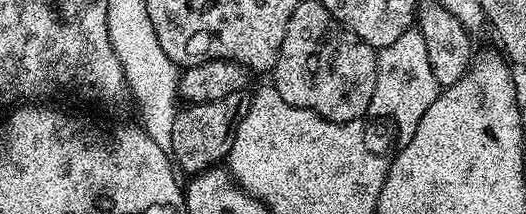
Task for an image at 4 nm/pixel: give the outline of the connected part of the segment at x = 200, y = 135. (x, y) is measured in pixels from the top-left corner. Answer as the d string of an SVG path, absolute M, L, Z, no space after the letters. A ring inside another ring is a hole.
M247 91L229 93L229 97L221 97L221 101L193 103L176 110L173 121L173 145L169 152L174 166L184 176L200 175L210 167L218 167L224 162L233 145L233 137L237 133L240 121L249 113L251 95Z

